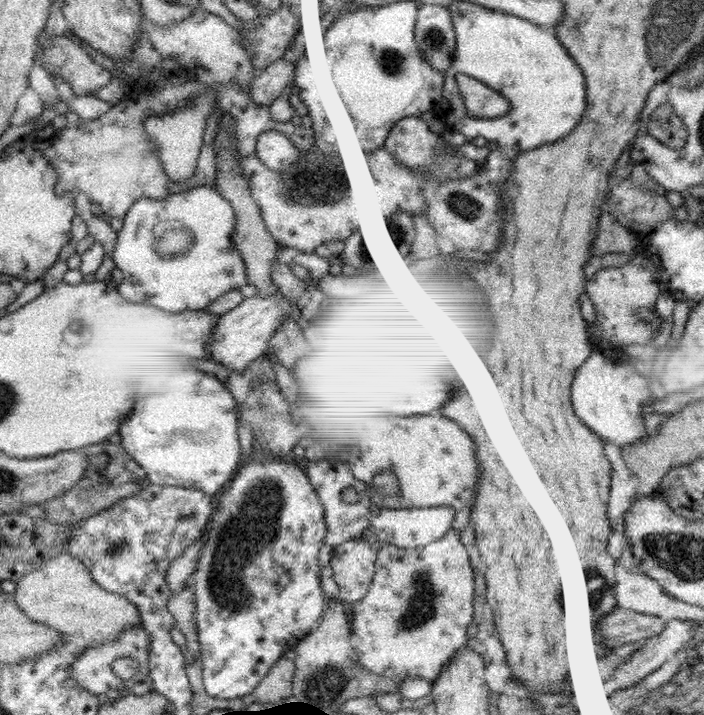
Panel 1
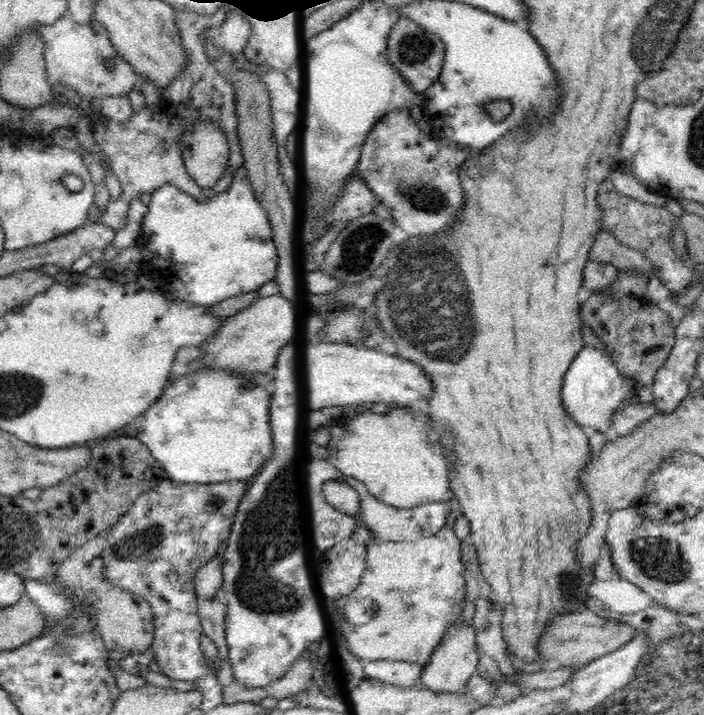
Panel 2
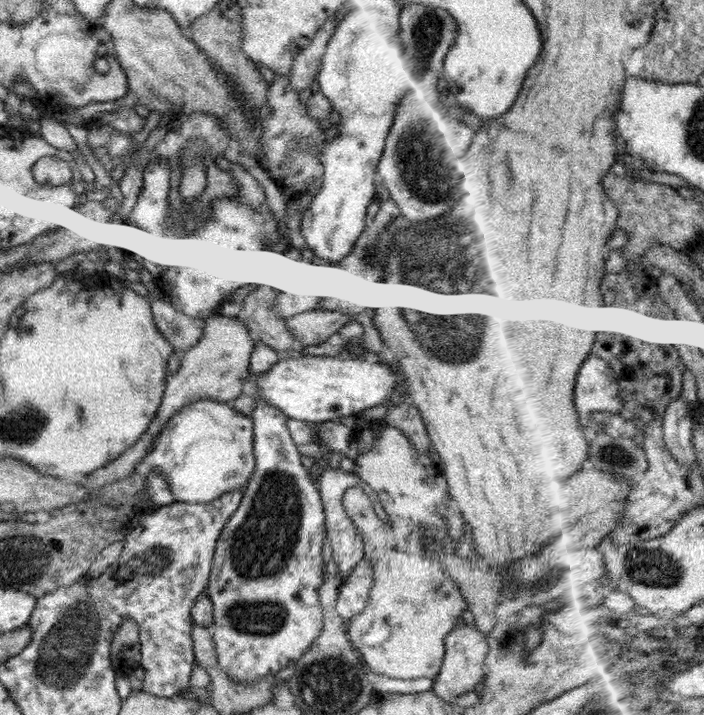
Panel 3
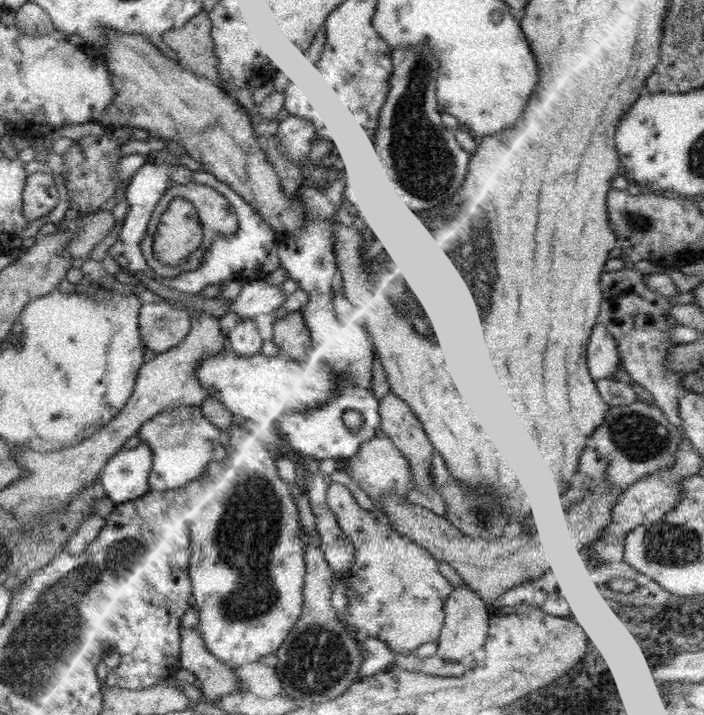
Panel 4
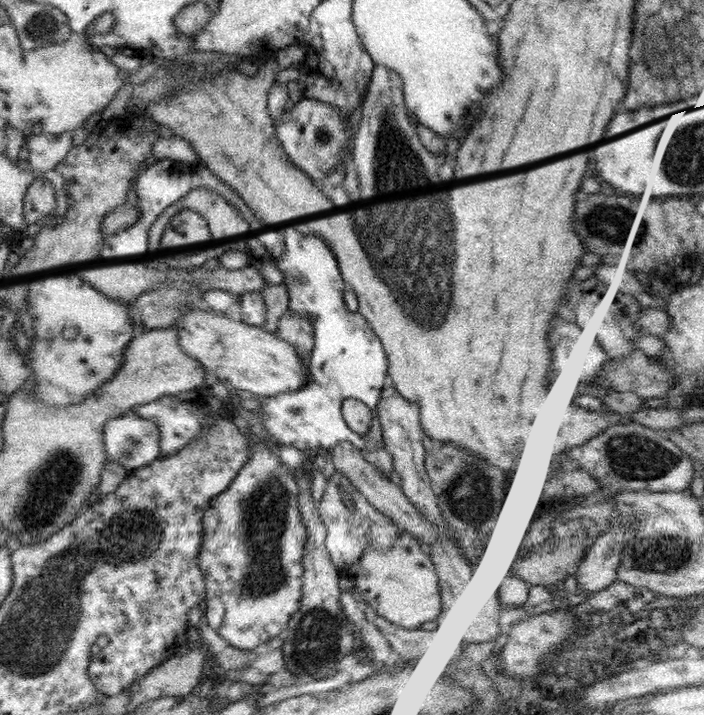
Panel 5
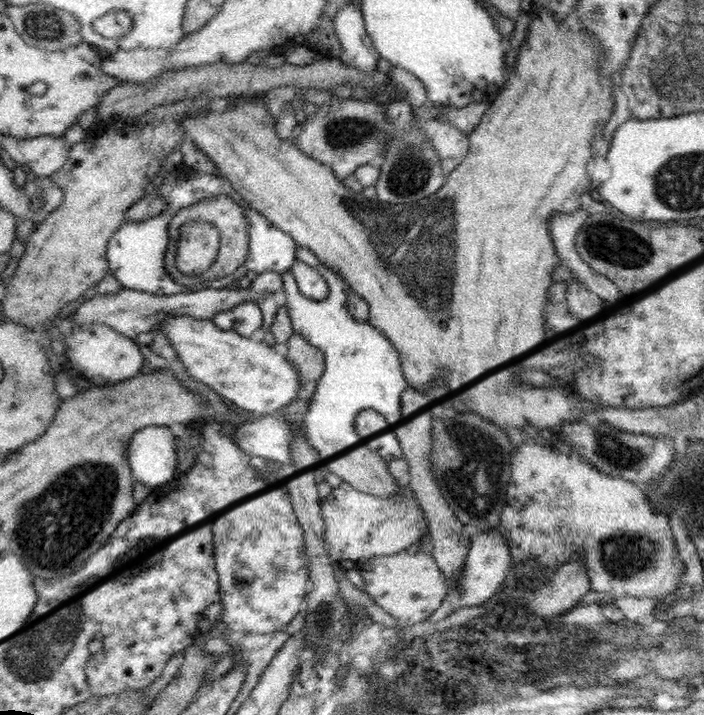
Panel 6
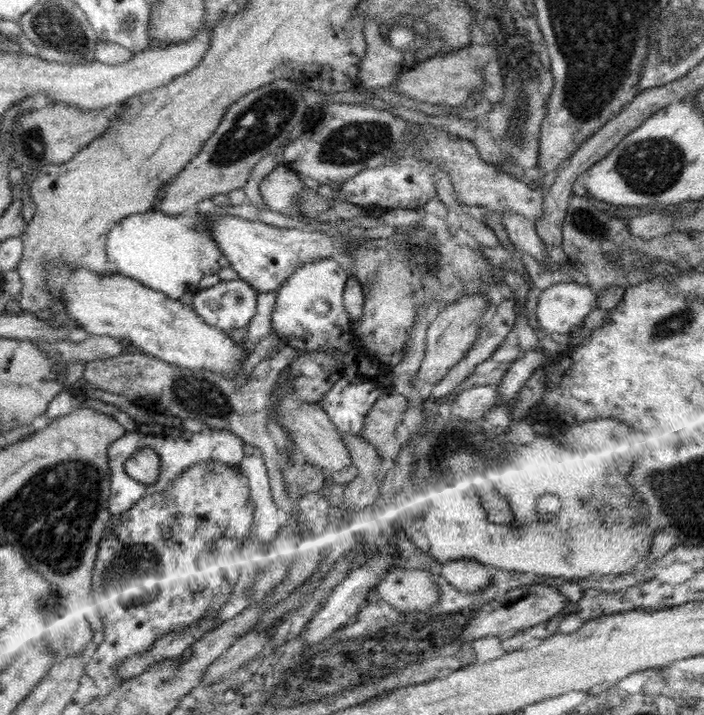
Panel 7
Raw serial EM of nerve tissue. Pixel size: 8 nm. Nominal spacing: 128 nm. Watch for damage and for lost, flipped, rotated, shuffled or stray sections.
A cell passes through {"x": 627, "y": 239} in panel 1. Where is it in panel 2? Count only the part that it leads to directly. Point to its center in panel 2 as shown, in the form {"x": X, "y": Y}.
{"x": 607, "y": 249}

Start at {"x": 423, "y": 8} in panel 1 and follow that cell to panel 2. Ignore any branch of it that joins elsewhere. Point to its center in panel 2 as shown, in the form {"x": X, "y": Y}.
{"x": 417, "y": 53}

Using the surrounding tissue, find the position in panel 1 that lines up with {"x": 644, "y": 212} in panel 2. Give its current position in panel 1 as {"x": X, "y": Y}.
{"x": 651, "y": 210}

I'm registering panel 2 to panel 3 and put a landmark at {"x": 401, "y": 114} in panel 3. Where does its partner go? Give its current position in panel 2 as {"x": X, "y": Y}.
{"x": 374, "y": 128}

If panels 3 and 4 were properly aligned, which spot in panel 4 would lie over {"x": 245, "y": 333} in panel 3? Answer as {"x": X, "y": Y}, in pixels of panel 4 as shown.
{"x": 233, "y": 327}

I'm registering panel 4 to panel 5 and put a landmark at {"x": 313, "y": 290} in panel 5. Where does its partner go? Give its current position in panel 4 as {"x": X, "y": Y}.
{"x": 306, "y": 306}

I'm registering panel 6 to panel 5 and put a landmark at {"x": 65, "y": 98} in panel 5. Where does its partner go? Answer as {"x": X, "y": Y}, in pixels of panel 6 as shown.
{"x": 69, "y": 96}

